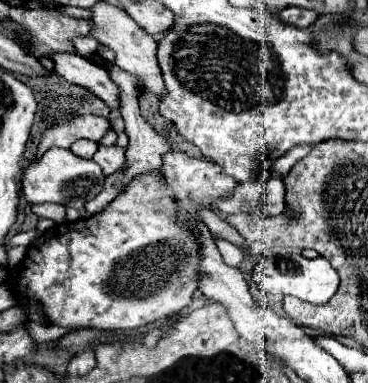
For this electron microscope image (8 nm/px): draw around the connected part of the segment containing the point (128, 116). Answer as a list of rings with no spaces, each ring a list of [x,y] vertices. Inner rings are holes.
[[[107,67],[105,69],[109,71],[109,75],[115,79],[115,83],[119,85],[119,89],[123,91],[123,107],[121,107],[121,115],[125,119],[125,133],[129,137],[129,147],[127,147],[127,163],[123,167],[123,171],[117,171],[115,175],[107,177],[105,179],[105,185],[103,185],[103,191],[91,201],[87,203],[87,209],[83,211],[75,211],[75,209],[67,209],[67,221],[77,221],[77,219],[83,219],[83,217],[89,217],[89,215],[95,215],[99,211],[103,211],[119,193],[125,191],[125,187],[145,175],[145,173],[153,173],[153,171],[161,171],[163,167],[163,153],[169,151],[169,143],[165,141],[163,135],[159,135],[157,131],[153,131],[153,127],[139,115],[139,103],[137,103],[137,97],[139,97],[139,89],[141,89],[141,81],[135,79],[131,73],[127,71],[121,71],[119,67]]]

